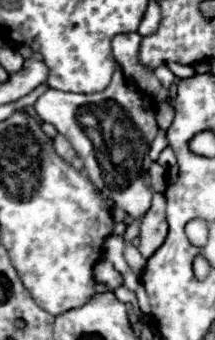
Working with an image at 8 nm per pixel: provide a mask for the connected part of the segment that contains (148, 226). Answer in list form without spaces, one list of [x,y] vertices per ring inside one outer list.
[[[154,193],[150,209],[144,213],[140,223],[140,245],[138,251],[142,257],[150,257],[166,239],[168,223],[166,223],[166,199],[162,193]]]

